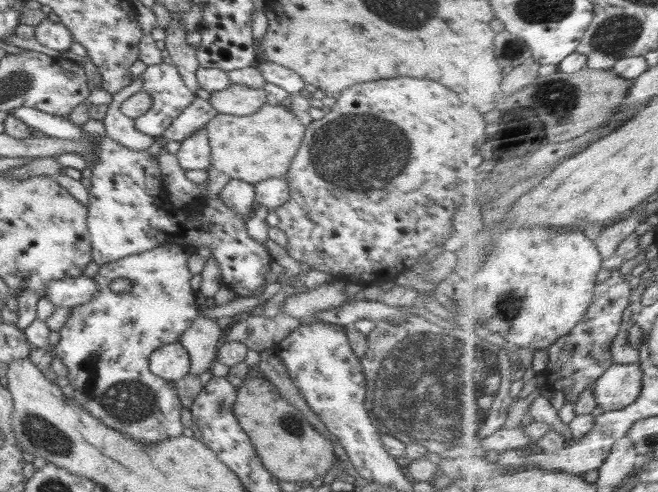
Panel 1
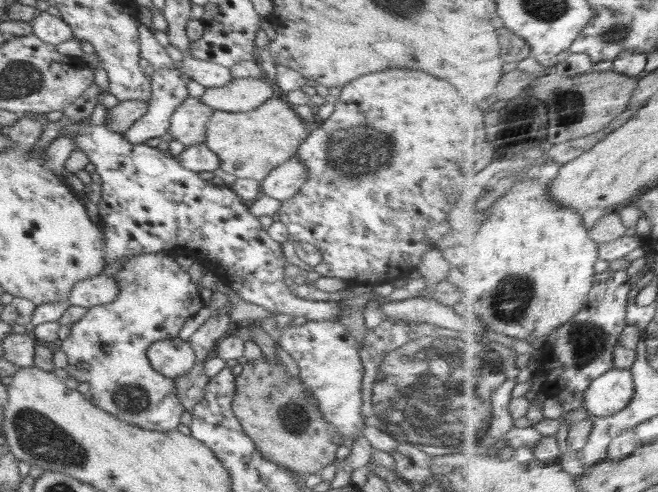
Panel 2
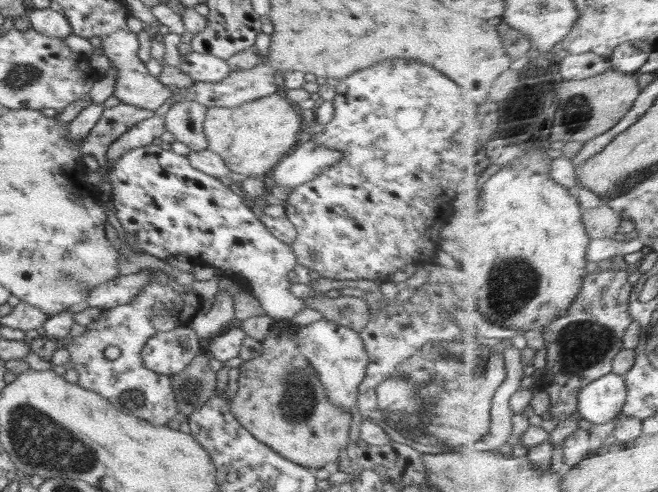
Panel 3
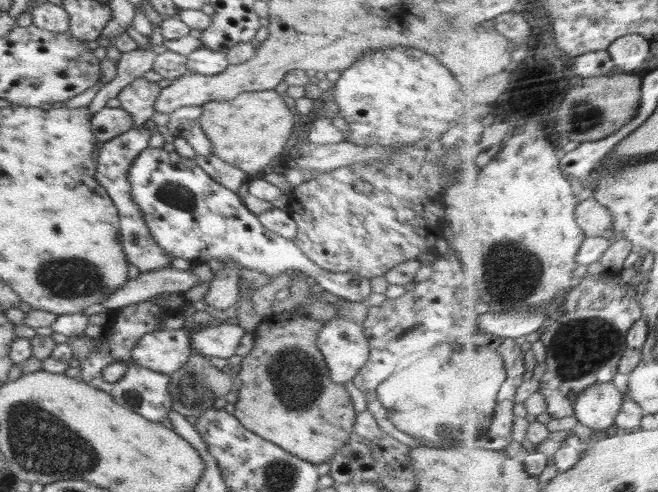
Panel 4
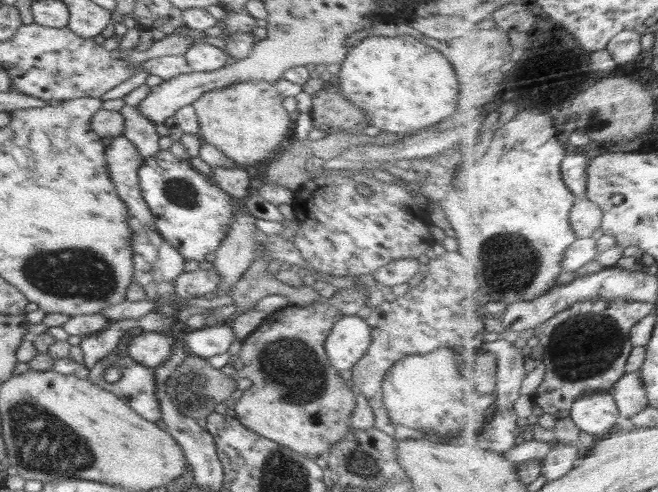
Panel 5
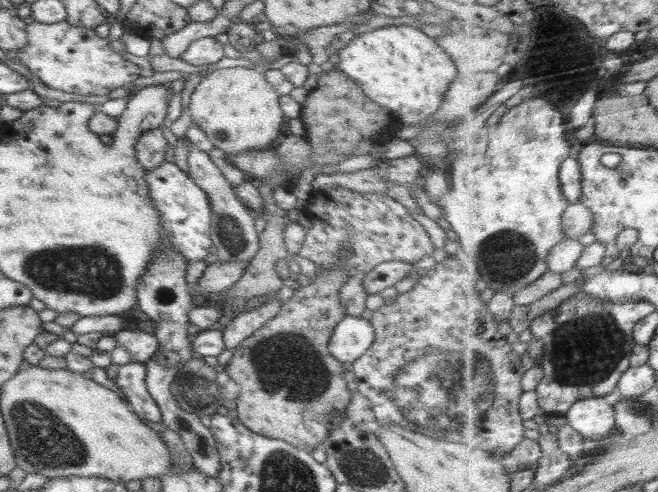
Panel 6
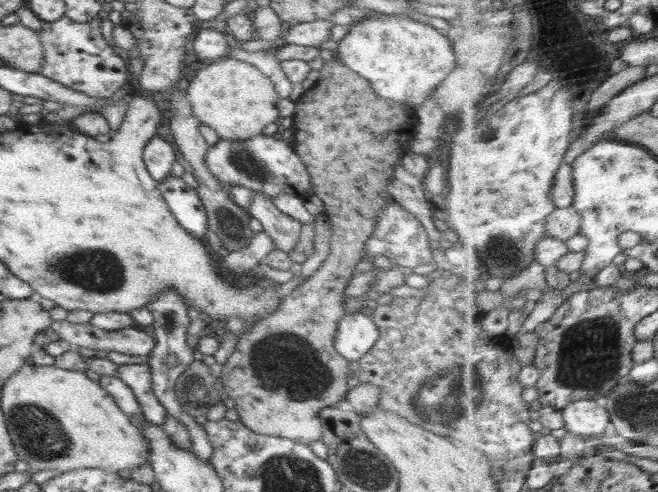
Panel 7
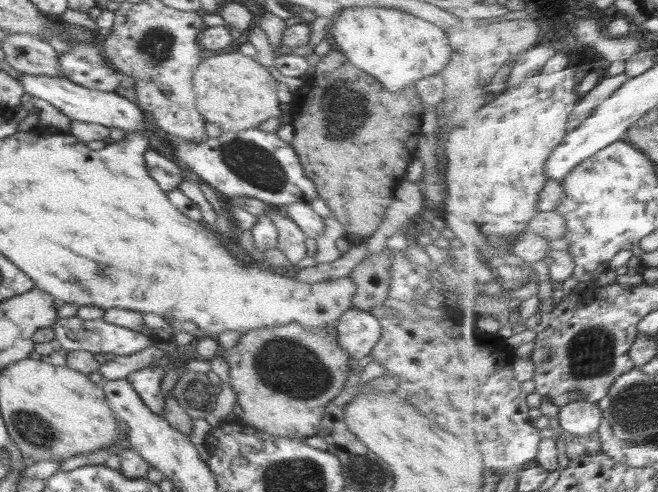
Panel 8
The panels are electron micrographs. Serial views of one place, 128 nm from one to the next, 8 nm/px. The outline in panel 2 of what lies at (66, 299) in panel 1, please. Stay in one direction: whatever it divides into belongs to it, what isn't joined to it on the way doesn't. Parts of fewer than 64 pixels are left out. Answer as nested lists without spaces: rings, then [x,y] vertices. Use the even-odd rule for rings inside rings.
[[[103,272],[86,280],[76,281],[70,289],[68,302],[72,306],[90,308],[94,305],[108,304],[118,295],[118,284],[114,278]]]

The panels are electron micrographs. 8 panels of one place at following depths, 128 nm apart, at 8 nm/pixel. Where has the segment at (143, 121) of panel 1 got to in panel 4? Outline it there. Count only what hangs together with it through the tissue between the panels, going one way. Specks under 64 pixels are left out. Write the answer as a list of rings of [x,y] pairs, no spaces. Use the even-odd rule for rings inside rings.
[[[132,127],[130,130],[119,134],[118,136],[108,140],[102,144],[99,150],[96,163],[96,180],[102,186],[108,196],[112,198],[114,206],[119,212],[119,226],[121,233],[122,250],[125,258],[134,266],[137,266],[140,272],[158,270],[172,266],[172,256],[168,256],[152,238],[140,208],[134,204],[132,196],[130,196],[130,180],[128,180],[128,169],[130,163],[134,161],[134,157],[142,152],[148,146],[148,140],[155,134],[150,127],[142,127],[136,129]]]

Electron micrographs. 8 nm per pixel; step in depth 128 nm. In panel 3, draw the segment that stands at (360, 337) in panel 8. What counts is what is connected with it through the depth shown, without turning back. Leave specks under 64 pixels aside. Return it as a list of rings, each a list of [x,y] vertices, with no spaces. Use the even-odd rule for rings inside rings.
[[[323,318],[309,325],[296,327],[294,336],[300,354],[308,360],[308,364],[316,372],[318,381],[326,392],[326,399],[333,406],[351,414],[352,409],[357,408],[359,386],[366,376],[369,363],[359,333]]]

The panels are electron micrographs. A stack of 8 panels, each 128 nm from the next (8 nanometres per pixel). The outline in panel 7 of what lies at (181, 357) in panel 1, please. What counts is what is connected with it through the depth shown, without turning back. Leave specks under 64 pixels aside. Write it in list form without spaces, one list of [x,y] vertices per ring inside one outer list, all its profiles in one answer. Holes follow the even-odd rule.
[[[68,320],[53,321],[50,328],[59,338],[74,348],[84,347],[93,350],[115,350],[130,356],[148,356],[154,348],[154,338],[136,327],[120,330],[102,330],[89,323],[72,324]]]

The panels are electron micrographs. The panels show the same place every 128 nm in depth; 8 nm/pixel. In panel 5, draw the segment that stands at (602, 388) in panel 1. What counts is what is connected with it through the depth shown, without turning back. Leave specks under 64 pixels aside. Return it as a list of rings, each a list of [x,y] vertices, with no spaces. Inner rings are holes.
[[[613,391],[594,393],[580,399],[575,405],[571,418],[578,427],[590,435],[614,431],[621,410]]]

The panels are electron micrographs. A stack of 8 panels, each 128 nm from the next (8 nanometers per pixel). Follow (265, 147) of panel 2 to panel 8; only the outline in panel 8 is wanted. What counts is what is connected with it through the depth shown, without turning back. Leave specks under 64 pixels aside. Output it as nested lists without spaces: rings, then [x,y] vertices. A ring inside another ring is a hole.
[[[239,50],[202,59],[193,70],[192,82],[198,112],[207,122],[217,124],[223,132],[258,128],[283,113],[276,96],[278,81],[258,61],[244,56]]]

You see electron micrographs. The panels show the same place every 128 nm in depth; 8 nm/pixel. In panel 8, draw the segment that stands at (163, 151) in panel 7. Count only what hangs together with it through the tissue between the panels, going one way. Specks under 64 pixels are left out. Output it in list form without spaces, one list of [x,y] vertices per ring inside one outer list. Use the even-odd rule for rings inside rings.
[[[154,148],[146,150],[144,158],[148,173],[150,173],[150,176],[164,193],[178,188],[182,180],[184,180],[182,171],[176,162],[162,156],[162,154]]]

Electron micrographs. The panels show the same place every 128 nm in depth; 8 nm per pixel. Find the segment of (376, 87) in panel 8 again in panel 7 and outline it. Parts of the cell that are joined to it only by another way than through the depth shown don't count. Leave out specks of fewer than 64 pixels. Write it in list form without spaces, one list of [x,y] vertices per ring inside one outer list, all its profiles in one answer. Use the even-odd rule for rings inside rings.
[[[336,56],[324,62],[319,73],[316,84],[294,101],[292,131],[296,141],[295,152],[311,178],[312,194],[324,202],[324,213],[332,222],[330,254],[318,270],[281,300],[276,311],[262,317],[238,337],[236,348],[223,364],[219,381],[223,396],[234,400],[240,423],[251,432],[286,437],[306,445],[322,438],[319,413],[324,408],[344,404],[347,399],[350,362],[334,348],[339,320],[346,313],[344,290],[356,273],[356,264],[363,258],[366,241],[374,233],[374,214],[392,202],[392,198],[383,192],[383,183],[409,150],[418,126],[418,118],[410,108],[378,98],[371,84],[344,66]]]

